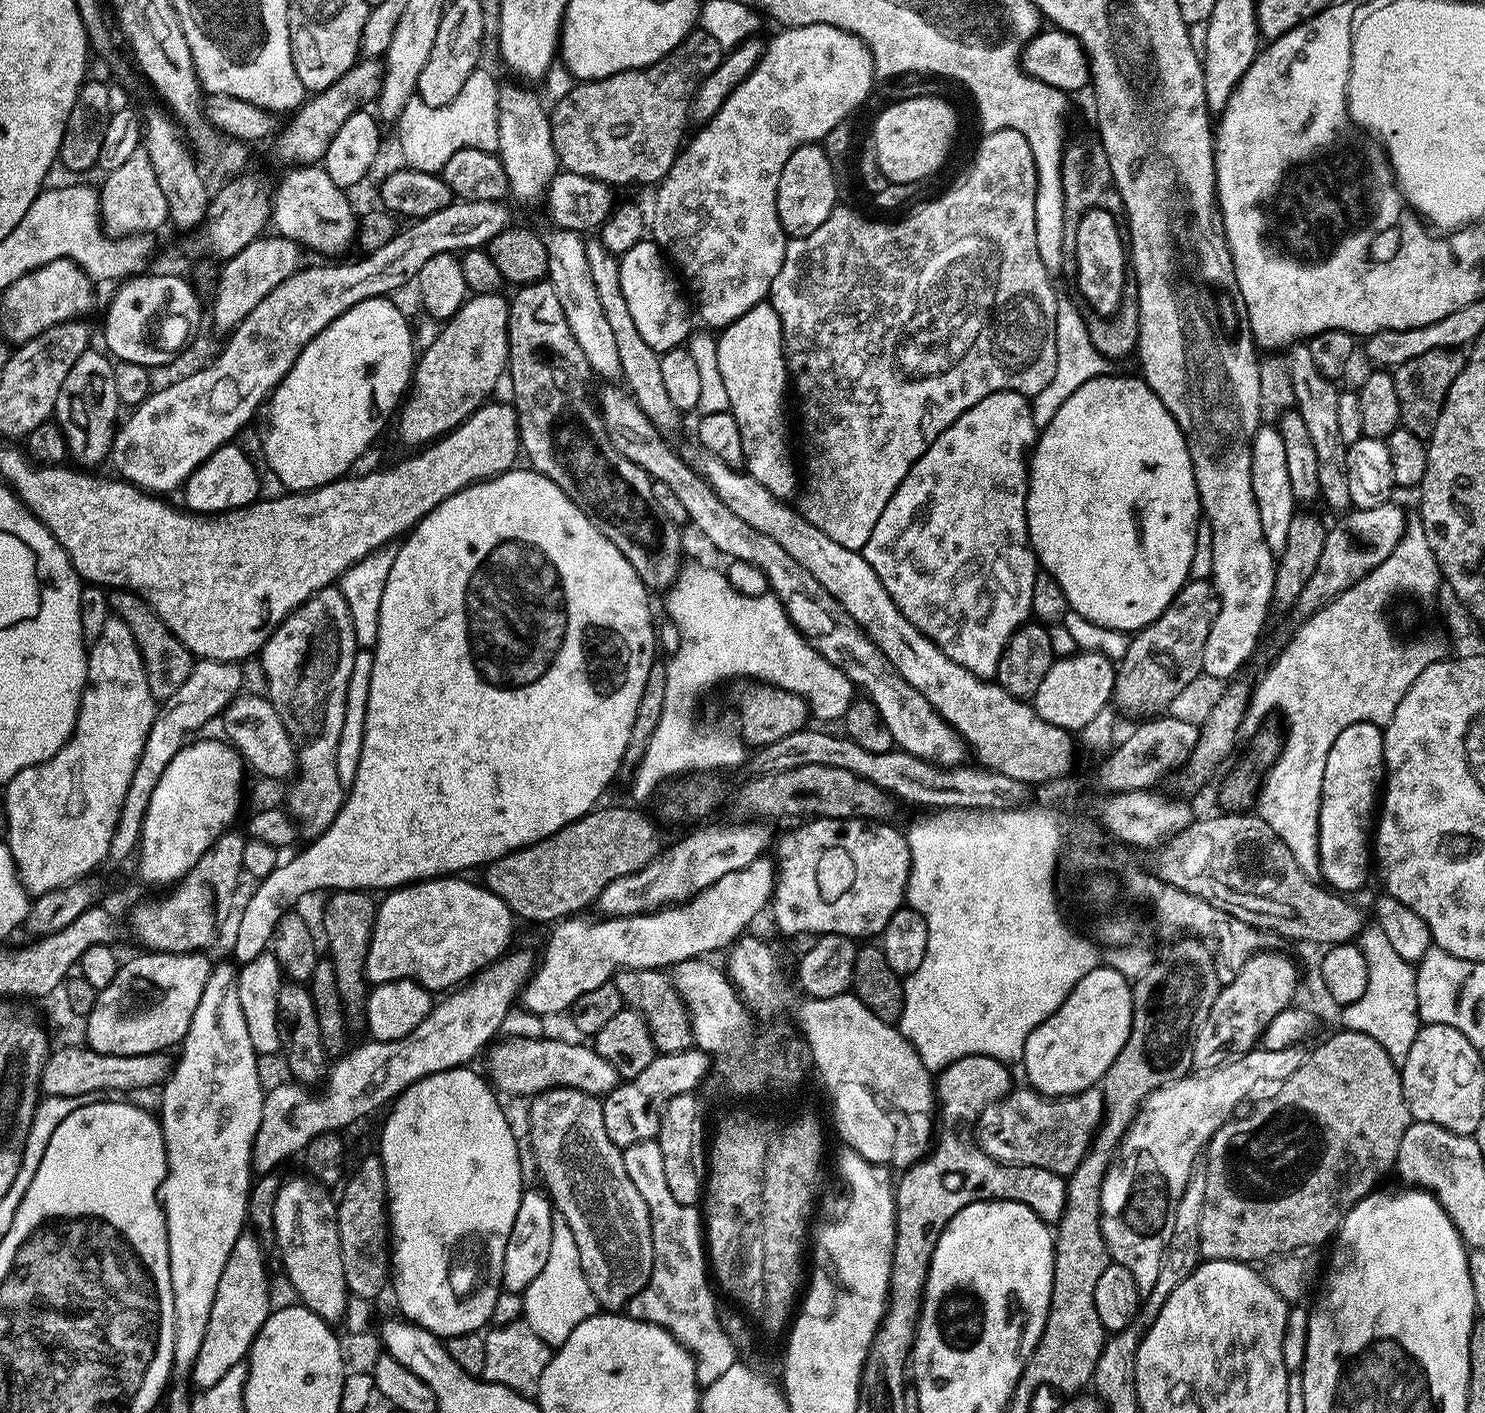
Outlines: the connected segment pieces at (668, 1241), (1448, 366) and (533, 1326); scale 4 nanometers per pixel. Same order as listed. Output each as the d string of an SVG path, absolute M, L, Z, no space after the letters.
M670 1194L670 1198L673 1198L672 1202L676 1206L682 1206L682 1210L668 1214L654 1214L652 1219L654 1266L648 1285L638 1294L634 1294L634 1298L630 1298L626 1312L635 1320L645 1320L665 1328L684 1349L696 1357L696 1383L707 1386L718 1382L718 1378L722 1378L722 1374L726 1374L730 1366L738 1363L738 1350L726 1336L725 1330L722 1330L721 1322L718 1322L716 1313L718 1300L717 1297L712 1297L713 1285L710 1283L710 1268L706 1263L706 1241L702 1231L701 1213L693 1205L677 1202L674 1194Z
M1439 348L1426 354L1418 354L1418 358L1410 358L1410 362L1395 365L1394 386L1398 390L1400 403L1400 423L1412 431L1415 436L1427 438L1432 435L1438 422L1438 414L1442 414L1442 406L1446 402L1446 394L1464 369L1466 356L1455 348Z
M558 1214L552 1218L550 1255L546 1257L546 1266L542 1266L542 1274L538 1274L534 1282L530 1282L530 1286L522 1294L522 1300L524 1323L530 1326L530 1330L534 1330L534 1334L538 1334L538 1338L546 1346L558 1346L566 1342L578 1322L586 1322L586 1318L597 1315L598 1305L586 1282L574 1234L570 1231L570 1226L566 1226L566 1218Z

